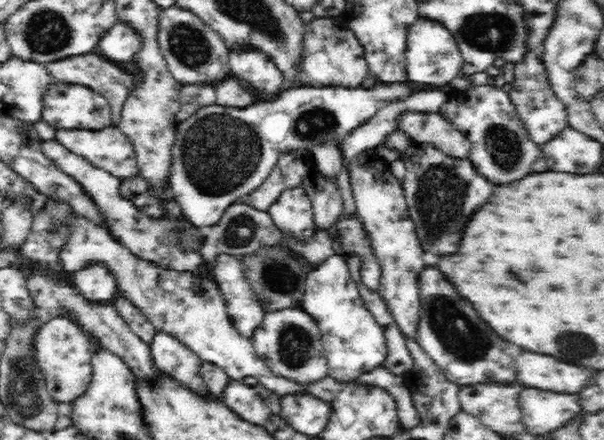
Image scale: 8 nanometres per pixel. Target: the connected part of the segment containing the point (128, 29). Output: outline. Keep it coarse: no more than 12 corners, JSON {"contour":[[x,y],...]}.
{"contour":[[119,20],[98,49],[130,62],[145,46],[139,28]]}

